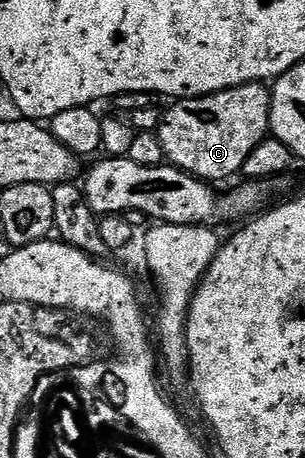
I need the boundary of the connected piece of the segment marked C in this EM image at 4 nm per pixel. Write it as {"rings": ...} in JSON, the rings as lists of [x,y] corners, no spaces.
{"rings":[[[247,82],[201,98],[181,98],[169,106],[172,107],[163,111],[158,131],[165,159],[179,170],[203,178],[209,184],[220,184],[223,178],[237,177],[242,164],[246,164],[246,156],[250,156],[250,152],[254,152],[254,148],[258,148],[258,144],[270,134],[272,92],[263,82]]]}

